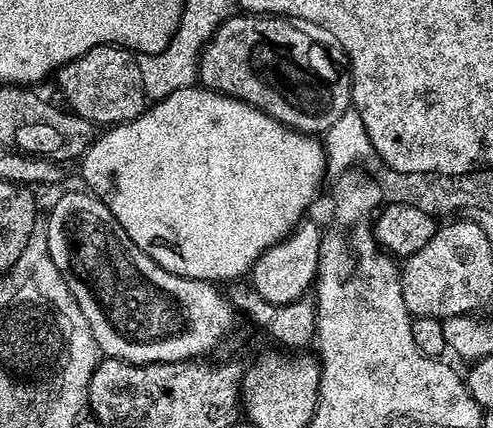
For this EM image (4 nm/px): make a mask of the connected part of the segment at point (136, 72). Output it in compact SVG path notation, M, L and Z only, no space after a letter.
M96 46L87 51L83 56L71 60L66 66L62 66L56 71L55 79L61 85L61 90L65 93L68 109L74 114L83 116L87 121L96 124L101 128L118 125L122 122L130 122L140 118L147 109L145 102L145 81L147 75L142 63L136 62L134 51L127 50L123 46Z

